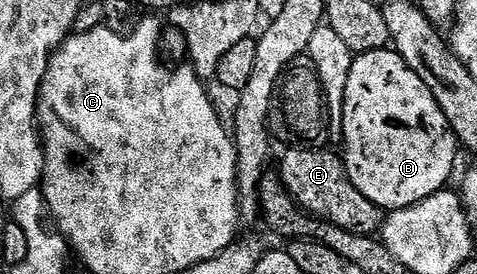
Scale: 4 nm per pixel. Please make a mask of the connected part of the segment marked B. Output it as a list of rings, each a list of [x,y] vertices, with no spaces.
[[[393,49],[363,51],[355,54],[353,61],[354,64],[351,67],[351,72],[348,73],[347,88],[344,89],[340,120],[342,139],[346,142],[346,148],[340,151],[340,156],[345,163],[345,175],[352,185],[355,186],[356,190],[359,190],[369,201],[374,202],[383,212],[399,211],[405,207],[422,203],[425,199],[432,197],[437,191],[443,190],[449,184],[446,182],[454,175],[454,162],[458,159],[458,151],[460,152],[459,141],[454,135],[454,131],[451,129],[445,113],[440,109],[438,99],[432,93],[432,89],[428,89],[428,85],[424,85],[424,81],[420,81],[420,77],[416,77],[416,73],[412,73],[412,69],[408,69],[408,65],[397,51]]]

